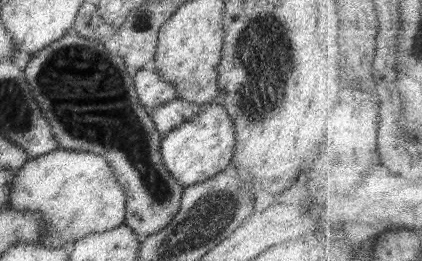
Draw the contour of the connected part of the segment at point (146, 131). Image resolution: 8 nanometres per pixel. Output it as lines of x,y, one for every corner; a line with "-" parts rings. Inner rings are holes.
70,32
36,52
23,71
58,147
95,153
108,160
126,194
124,224
143,238
162,231
176,217
184,186
164,167
160,156
162,135
148,110
144,111
126,69
123,57
108,51
103,41
-
90,87
96,97
92,101
-
98,93
106,93
106,99

